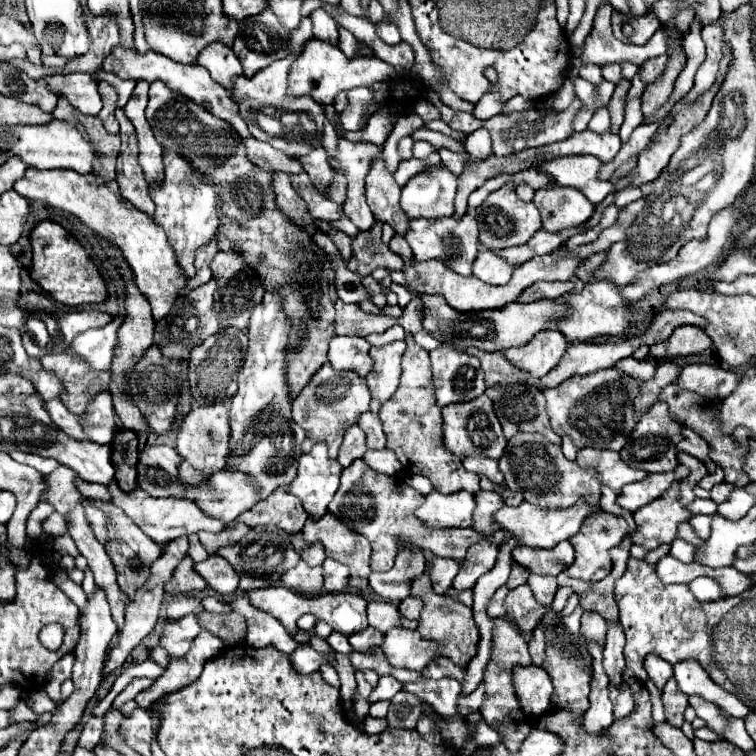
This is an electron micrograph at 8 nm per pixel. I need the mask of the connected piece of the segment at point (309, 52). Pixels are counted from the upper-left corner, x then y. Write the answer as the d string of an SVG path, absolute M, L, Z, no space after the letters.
M310 39L310 41L306 41L302 53L298 55L298 59L290 67L288 95L292 95L292 97L308 95L320 105L330 105L334 101L334 95L340 91L348 91L348 89L360 87L360 85L370 87L370 83L374 83L374 81L390 81L396 77L400 77L400 75L394 71L394 67L375 56L359 56L348 59L340 51L338 45L330 45L330 43L324 43L318 39Z

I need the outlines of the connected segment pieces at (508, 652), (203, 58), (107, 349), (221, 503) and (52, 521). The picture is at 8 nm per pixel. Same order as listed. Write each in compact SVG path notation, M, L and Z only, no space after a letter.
M494 619L492 621L492 655L488 661L488 667L484 671L484 683L486 683L486 699L480 705L480 715L490 727L496 727L496 731L502 735L502 743L510 753L516 753L522 745L522 741L528 737L532 731L532 725L528 719L524 719L524 713L520 713L518 699L514 695L512 687L512 667L514 665L530 665L532 657L528 651L528 641L526 637L516 629L512 621L506 619Z
M224 43L208 45L198 57L198 65L206 67L212 75L212 79L218 81L222 87L230 87L232 77L242 75L242 65L240 65L238 57Z
M122 317L110 321L106 327L84 331L70 343L68 351L72 351L72 355L80 355L82 359L88 359L90 367L108 371L112 365L112 359L114 359L116 331L118 331L120 323L122 323Z
M218 471L210 477L214 491L196 491L194 501L206 513L224 523L232 523L240 513L258 503L258 493L246 485L244 475L232 471Z
M52 513L44 523L42 527L45 533L56 537L56 533L66 533L66 523L64 523L64 517L60 513Z

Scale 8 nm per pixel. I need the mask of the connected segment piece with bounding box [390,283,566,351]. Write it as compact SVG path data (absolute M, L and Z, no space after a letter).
M392 283L390 290L398 297L398 305L401 308L406 307L412 299L420 299L424 303L424 319L422 319L422 327L426 331L430 331L438 341L456 347L456 349L466 349L466 347L476 347L482 351L504 351L510 347L520 347L524 343L528 343L538 331L548 329L556 317L564 317L566 307L560 299L550 301L550 299L540 299L540 301L532 301L532 303L508 303L500 309L486 309L486 311L456 311L454 307L450 307L448 303L444 303L444 299L440 299L440 295L414 295L410 293L404 285Z

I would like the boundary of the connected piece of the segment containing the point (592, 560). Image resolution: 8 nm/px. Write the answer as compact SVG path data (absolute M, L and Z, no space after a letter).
M606 511L588 515L588 519L584 519L580 531L570 539L570 543L572 543L574 551L576 551L576 559L566 569L566 573L570 577L576 577L576 579L582 579L582 581L588 581L588 583L604 579L610 573L610 569L612 569L612 561L610 561L608 551L612 547L616 547L624 539L626 531L628 531L628 523L622 517L616 517L616 515L606 513Z

